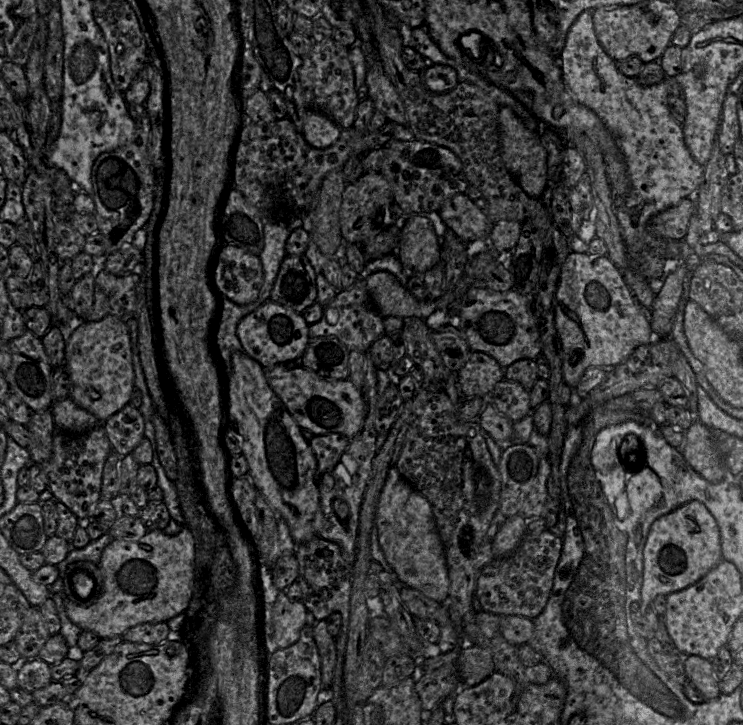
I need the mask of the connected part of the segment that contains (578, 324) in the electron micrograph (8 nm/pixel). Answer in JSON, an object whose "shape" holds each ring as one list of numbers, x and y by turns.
{"shape":[[571,251,560,273,555,327,562,343,563,380,576,389,589,367,616,366,640,346,661,340,651,329,651,310,632,295,607,256]]}

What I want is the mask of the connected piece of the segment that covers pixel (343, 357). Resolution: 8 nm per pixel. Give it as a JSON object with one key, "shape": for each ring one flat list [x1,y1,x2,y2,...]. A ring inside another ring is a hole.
{"shape":[[336,337,308,339,301,356,301,366,326,379,349,377,349,351]]}

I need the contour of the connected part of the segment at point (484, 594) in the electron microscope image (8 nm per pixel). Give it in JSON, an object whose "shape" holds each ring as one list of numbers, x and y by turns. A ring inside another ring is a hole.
{"shape":[[548,530,526,533,510,554,494,558,478,574,475,596,483,611,497,615,518,615,535,619,545,608,563,547,562,537]]}

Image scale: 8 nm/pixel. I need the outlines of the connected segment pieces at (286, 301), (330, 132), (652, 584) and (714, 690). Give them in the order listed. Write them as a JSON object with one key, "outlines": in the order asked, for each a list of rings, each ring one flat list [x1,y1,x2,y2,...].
{"outlines":[[[305,254,285,256,277,272,270,301,301,314,316,300,316,274]],[[307,109,303,122,303,138,310,147,326,149,340,137,342,129,329,117]],[[689,501,659,517,651,525,643,549,640,612,644,614,657,595,668,595,693,585,722,559,719,526,702,502]],[[698,655,684,656,684,668,688,682,711,700,720,694,720,680,717,679,711,661]]]}

